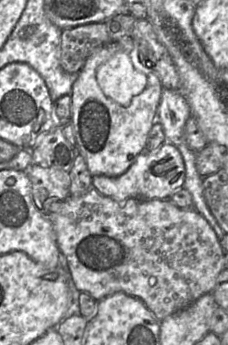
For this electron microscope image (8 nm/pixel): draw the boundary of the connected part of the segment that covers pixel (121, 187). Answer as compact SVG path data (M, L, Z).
M170 142L162 144L154 152L143 151L130 168L120 176L93 175L92 187L100 194L116 199L128 198L169 199L185 182L185 164L179 150Z

